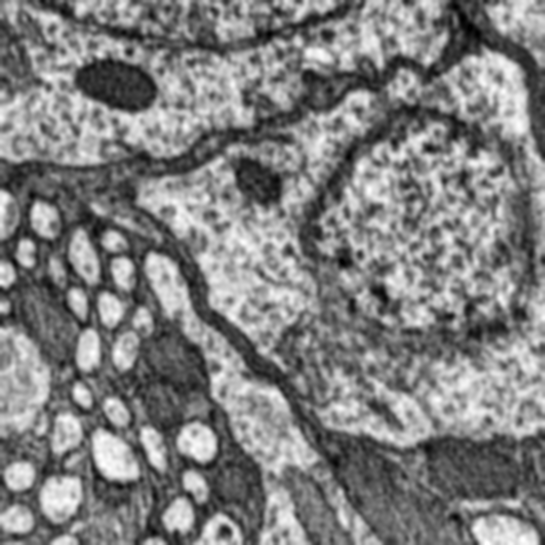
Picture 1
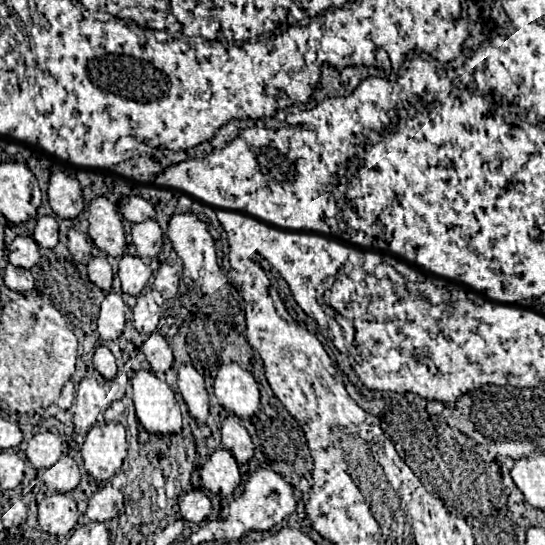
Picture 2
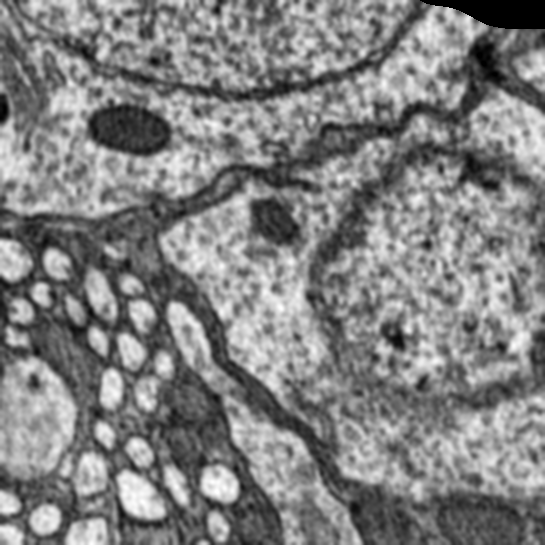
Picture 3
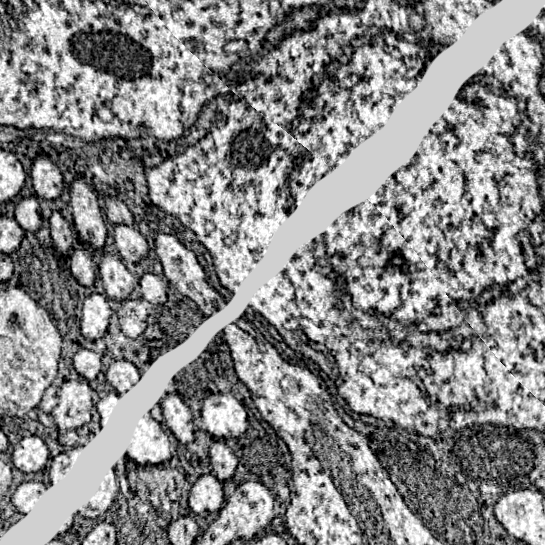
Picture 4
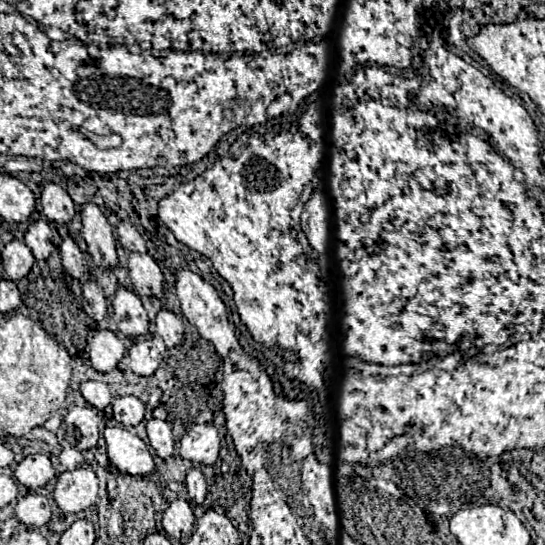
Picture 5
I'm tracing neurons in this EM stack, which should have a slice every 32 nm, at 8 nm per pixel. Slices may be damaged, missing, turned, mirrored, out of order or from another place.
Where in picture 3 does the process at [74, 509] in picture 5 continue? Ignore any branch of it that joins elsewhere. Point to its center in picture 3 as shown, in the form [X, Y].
[86, 540]

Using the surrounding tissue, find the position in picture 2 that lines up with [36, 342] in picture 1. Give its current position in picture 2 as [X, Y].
[60, 315]

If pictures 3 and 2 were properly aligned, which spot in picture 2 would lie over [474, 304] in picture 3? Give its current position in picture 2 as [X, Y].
[495, 239]

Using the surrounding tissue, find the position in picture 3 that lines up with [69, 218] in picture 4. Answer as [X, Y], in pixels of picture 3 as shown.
[81, 296]

